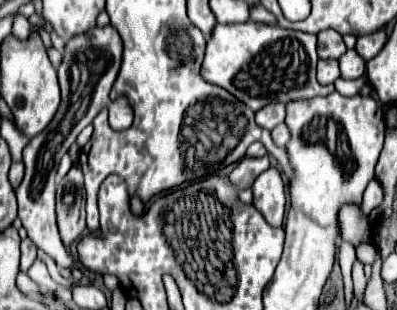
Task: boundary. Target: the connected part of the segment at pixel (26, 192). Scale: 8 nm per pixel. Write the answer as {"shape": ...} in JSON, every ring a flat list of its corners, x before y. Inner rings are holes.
{"shape":[[113,26,95,28,83,36,71,38,63,52,63,64,59,66,59,84,61,84,61,104,51,120,51,124,29,140,23,150,25,162,25,178,17,188,19,202,19,218,27,228,29,238,37,248,47,252,59,268,71,270,73,280,81,280,83,272,73,256,73,252,63,244,57,228,55,216,55,174,61,162,61,156,69,150,69,146,77,140,77,134,93,122,103,106,109,104,111,86,119,74,123,60,123,40]]}

